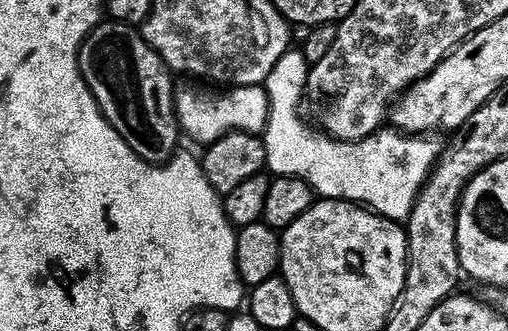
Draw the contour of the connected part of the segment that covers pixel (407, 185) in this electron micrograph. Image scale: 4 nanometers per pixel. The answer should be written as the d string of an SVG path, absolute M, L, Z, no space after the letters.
M288 50L281 54L281 58L277 58L273 70L267 75L265 87L269 98L269 114L261 133L265 146L266 169L272 175L299 177L309 182L316 195L322 199L349 200L351 203L371 208L380 216L406 221L417 193L439 159L443 149L442 141L439 142L439 138L431 134L404 134L391 128L380 129L374 136L366 136L361 140L339 140L320 129L307 128L306 122L299 117L299 103L302 105L305 100L308 67L302 51Z

